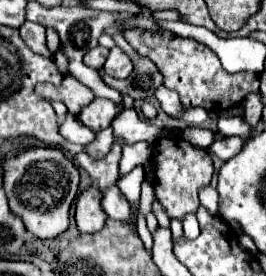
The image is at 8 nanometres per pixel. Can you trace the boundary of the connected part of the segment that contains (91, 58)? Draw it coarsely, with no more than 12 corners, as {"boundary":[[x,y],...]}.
{"boundary":[[94,47],[86,51],[84,63],[102,69],[108,49]]}

